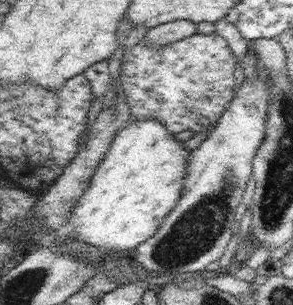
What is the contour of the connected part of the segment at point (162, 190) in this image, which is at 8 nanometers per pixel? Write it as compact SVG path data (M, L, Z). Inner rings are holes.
M147 119L147 121L131 122L127 127L121 128L113 138L105 158L97 166L88 189L71 210L66 232L104 251L135 249L157 233L161 222L179 201L184 188L189 153L183 142L177 141L175 135L165 125L161 125L161 121Z

